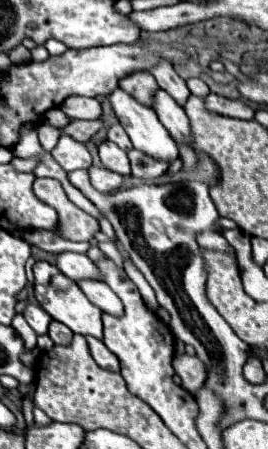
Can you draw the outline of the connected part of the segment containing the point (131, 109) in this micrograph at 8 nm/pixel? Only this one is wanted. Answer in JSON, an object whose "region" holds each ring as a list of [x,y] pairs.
{"region":[[[121,88],[111,90],[107,98],[117,120],[129,134],[133,148],[165,162],[173,162],[175,158],[179,158],[177,144],[171,140],[169,132],[165,132],[165,126],[157,120],[155,112],[149,106],[137,102]]]}

